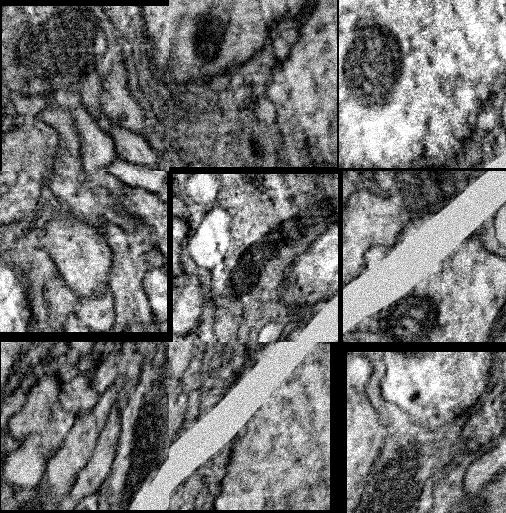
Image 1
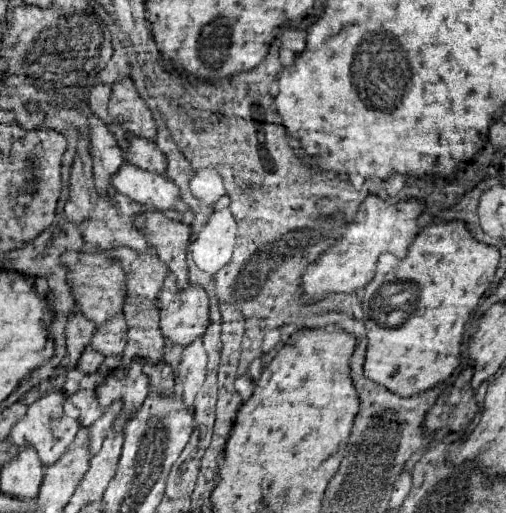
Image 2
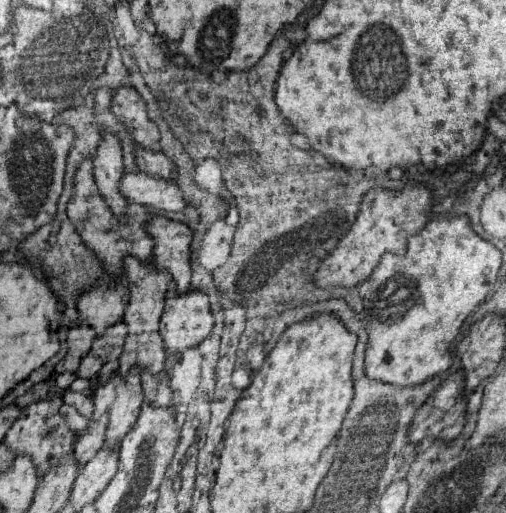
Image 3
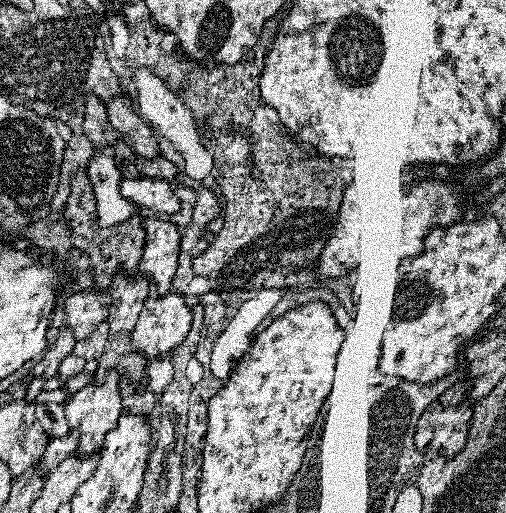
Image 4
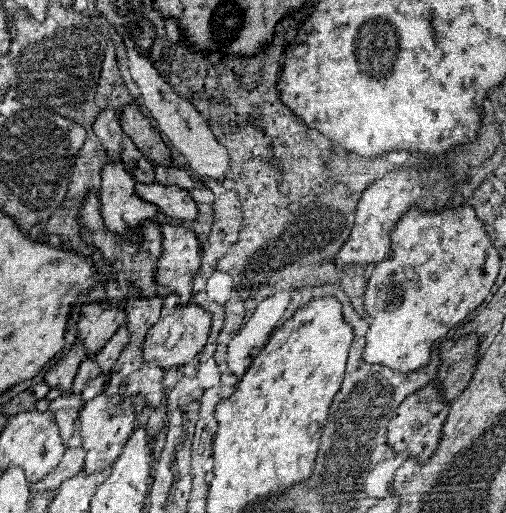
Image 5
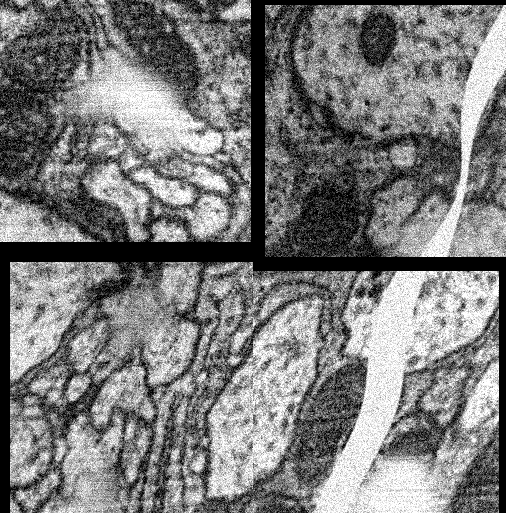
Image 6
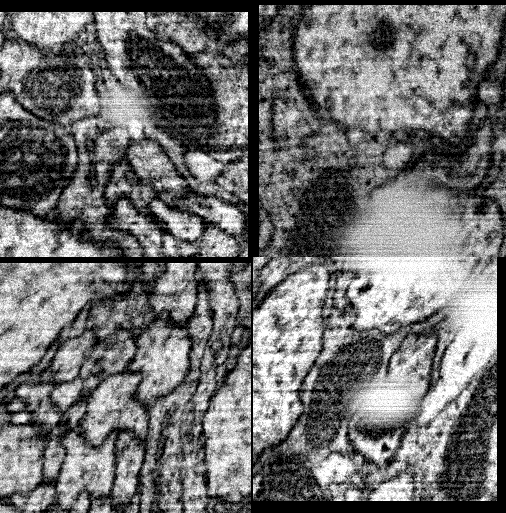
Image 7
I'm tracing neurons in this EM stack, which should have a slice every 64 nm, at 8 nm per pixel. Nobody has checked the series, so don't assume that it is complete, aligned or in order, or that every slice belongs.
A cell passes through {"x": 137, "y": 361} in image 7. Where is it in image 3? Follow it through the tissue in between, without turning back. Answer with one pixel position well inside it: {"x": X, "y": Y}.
{"x": 187, "y": 321}

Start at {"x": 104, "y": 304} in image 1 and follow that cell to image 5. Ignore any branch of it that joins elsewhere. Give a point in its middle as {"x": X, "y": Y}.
{"x": 106, "y": 358}

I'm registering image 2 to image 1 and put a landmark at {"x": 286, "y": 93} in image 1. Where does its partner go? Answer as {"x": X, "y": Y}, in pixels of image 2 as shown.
{"x": 293, "y": 104}

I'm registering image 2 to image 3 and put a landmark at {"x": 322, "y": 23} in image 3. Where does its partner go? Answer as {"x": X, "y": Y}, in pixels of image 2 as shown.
{"x": 322, "y": 23}

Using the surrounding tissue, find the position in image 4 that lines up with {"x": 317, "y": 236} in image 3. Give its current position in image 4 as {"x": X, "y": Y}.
{"x": 304, "y": 233}

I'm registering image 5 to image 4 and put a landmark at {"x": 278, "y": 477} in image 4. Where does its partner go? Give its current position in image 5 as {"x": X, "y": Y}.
{"x": 296, "y": 481}

